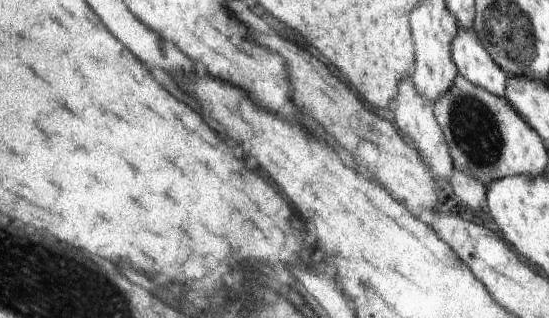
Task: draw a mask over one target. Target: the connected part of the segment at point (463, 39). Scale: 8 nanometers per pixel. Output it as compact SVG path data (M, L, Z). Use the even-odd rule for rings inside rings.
M474 27L459 29L450 43L450 52L459 74L492 94L505 97L509 77L486 50Z

